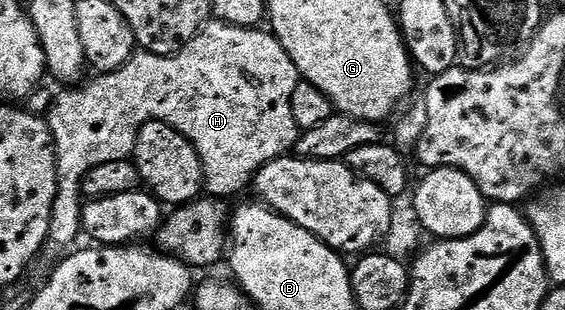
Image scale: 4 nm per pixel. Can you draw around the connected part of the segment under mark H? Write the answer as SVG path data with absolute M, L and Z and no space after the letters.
M210 22L176 56L157 56L138 50L127 64L120 66L120 70L104 72L93 78L95 80L87 79L81 86L62 90L48 115L54 152L58 155L58 189L50 219L51 245L59 244L69 249L69 244L83 235L83 178L94 167L106 162L131 159L138 131L147 120L159 120L172 126L194 144L202 163L204 192L210 198L227 198L245 188L247 191L254 183L254 175L268 162L287 155L300 135L296 118L292 118L292 90L296 90L300 79L298 71L284 46L261 27L237 28L231 24Z

